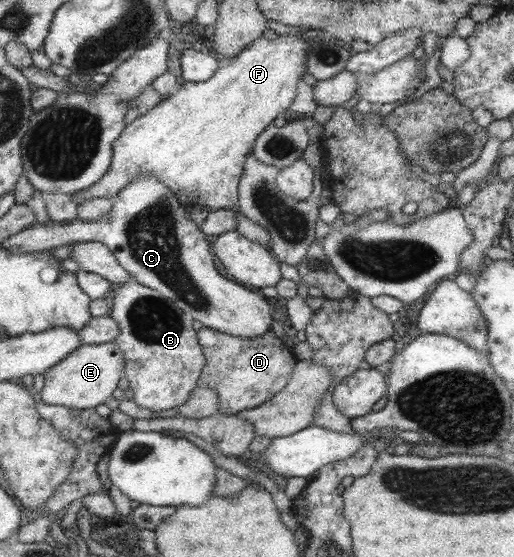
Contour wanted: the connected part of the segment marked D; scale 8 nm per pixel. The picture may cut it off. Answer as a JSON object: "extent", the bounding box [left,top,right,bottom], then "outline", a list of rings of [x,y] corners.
{"extent":[197,327,295,415],"outline":[[[203,327],[197,332],[200,346],[208,358],[199,386],[217,390],[218,413],[237,415],[273,400],[277,393],[289,384],[295,368],[295,358],[283,340],[275,334],[263,334],[256,338],[239,338],[223,331]]]}

